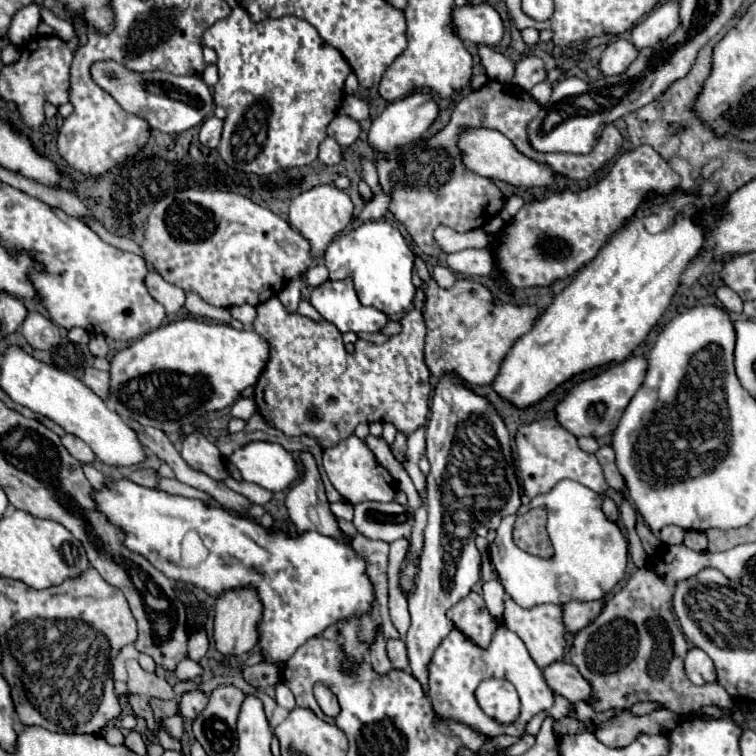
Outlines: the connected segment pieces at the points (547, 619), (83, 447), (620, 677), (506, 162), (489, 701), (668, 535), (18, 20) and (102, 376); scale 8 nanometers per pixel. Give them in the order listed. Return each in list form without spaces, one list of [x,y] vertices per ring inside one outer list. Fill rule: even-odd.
[[[510,596],[504,598],[504,604],[506,604],[504,618],[502,618],[504,626],[508,626],[512,632],[516,632],[522,638],[530,656],[540,668],[546,668],[548,664],[562,660],[566,652],[566,632],[564,632],[564,620],[562,620],[564,608],[560,604],[540,604],[534,608],[522,608]]]
[[[66,434],[64,438],[62,438],[62,444],[64,444],[64,448],[78,460],[78,462],[82,462],[82,464],[90,464],[90,462],[94,462],[96,460],[96,456],[94,456],[94,452],[90,450],[90,446],[86,444],[86,442],[82,442],[78,436],[74,436],[74,434]]]
[[[640,568],[612,600],[602,614],[582,628],[572,646],[570,658],[580,674],[592,682],[596,710],[630,708],[638,702],[658,702],[664,708],[686,714],[710,704],[730,708],[734,702],[718,684],[696,686],[684,672],[688,642],[672,616],[672,590],[648,568]]]
[[[466,128],[458,136],[458,148],[462,152],[464,166],[470,168],[472,172],[480,174],[480,176],[494,178],[494,180],[504,180],[512,186],[548,186],[554,180],[554,172],[548,166],[538,164],[538,162],[522,156],[514,148],[514,144],[504,134],[500,134],[498,130]]]
[[[496,678],[484,680],[476,688],[476,700],[488,716],[496,718],[502,724],[514,722],[520,710],[518,692],[508,680],[496,680]]]
[[[664,526],[662,532],[660,532],[660,540],[666,546],[682,544],[682,528],[680,526]]]
[[[38,4],[24,6],[12,18],[12,24],[10,24],[10,30],[8,30],[8,40],[16,46],[26,44],[28,40],[32,40],[36,36],[36,28],[38,28],[40,22],[42,22],[40,6]]]
[[[86,368],[82,382],[102,400],[108,400],[108,372],[100,372],[96,368]]]

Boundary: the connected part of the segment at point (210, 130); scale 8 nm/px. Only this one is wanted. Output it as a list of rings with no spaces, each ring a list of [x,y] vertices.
[[[212,116],[212,118],[204,120],[204,124],[200,128],[200,142],[208,148],[216,148],[220,144],[220,134],[222,134],[222,120]]]

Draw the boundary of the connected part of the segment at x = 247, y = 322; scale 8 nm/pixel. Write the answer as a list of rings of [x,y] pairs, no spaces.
[[[242,304],[242,306],[232,306],[230,308],[232,316],[236,320],[240,320],[244,326],[252,326],[252,322],[256,320],[256,308],[250,304]]]

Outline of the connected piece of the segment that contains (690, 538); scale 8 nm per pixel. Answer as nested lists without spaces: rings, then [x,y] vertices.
[[[686,532],[684,544],[688,548],[692,548],[694,552],[704,552],[706,550],[706,544],[708,544],[708,538],[706,538],[704,532]]]

